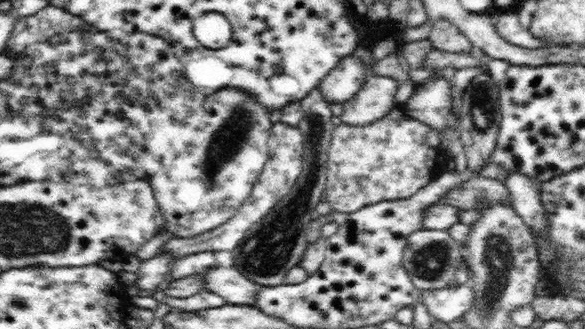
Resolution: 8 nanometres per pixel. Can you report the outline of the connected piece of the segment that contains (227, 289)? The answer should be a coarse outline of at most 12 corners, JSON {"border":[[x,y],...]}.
{"border":[[234,267],[210,268],[205,291],[228,304],[255,306],[261,285]]}

